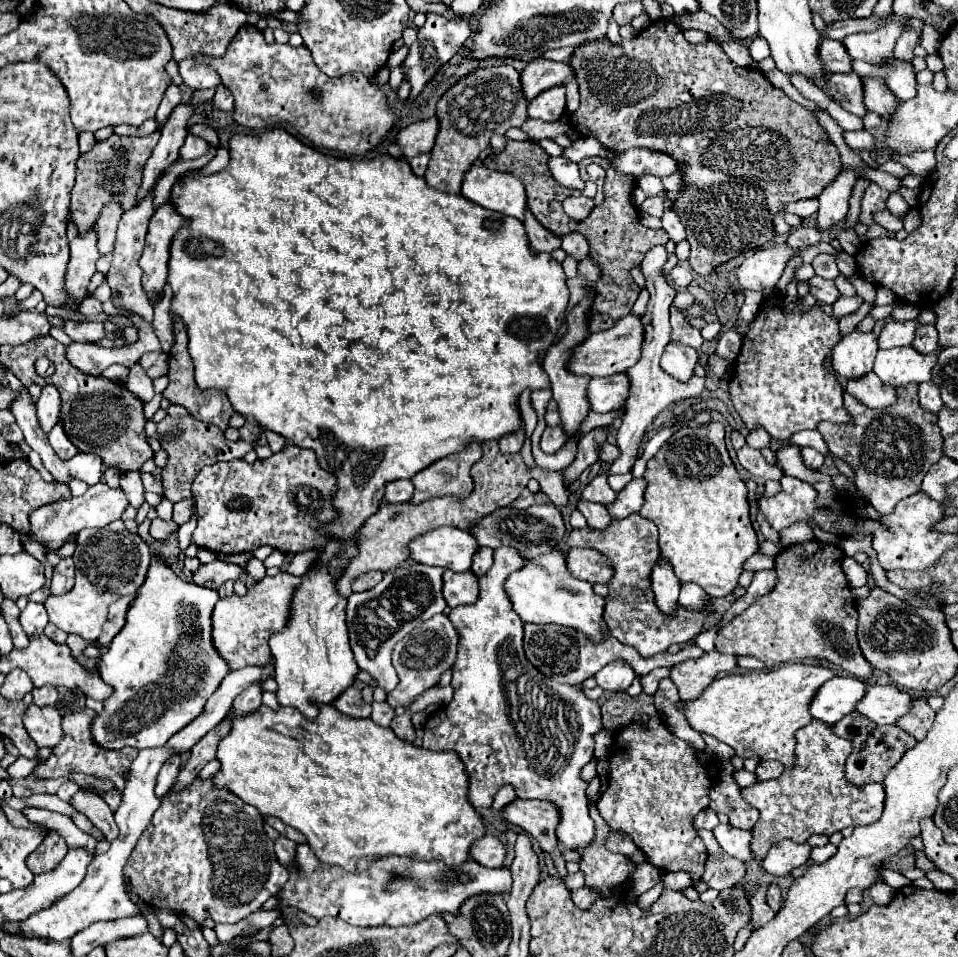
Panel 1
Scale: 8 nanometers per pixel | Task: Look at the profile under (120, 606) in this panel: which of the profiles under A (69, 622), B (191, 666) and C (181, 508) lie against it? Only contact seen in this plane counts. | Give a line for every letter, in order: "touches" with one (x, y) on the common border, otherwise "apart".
A: touches (107, 613)
B: touches (124, 622)
C: apart

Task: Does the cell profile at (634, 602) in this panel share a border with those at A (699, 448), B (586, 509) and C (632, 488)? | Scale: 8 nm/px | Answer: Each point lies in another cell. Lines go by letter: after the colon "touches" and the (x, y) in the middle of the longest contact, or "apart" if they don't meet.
A: touches (656, 527)
B: touches (597, 528)
C: touches (626, 516)

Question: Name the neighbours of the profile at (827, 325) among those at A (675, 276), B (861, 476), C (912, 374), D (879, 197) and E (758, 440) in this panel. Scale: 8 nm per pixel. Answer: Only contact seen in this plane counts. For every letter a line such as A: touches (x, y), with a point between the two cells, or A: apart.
A: apart
B: touches (838, 422)
C: apart
D: apart
E: touches (764, 429)

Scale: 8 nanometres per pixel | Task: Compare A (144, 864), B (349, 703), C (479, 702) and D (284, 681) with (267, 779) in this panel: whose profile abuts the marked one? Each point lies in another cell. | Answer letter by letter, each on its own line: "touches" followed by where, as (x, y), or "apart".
A: touches (238, 797)
B: touches (349, 715)
C: touches (464, 767)
D: touches (302, 712)

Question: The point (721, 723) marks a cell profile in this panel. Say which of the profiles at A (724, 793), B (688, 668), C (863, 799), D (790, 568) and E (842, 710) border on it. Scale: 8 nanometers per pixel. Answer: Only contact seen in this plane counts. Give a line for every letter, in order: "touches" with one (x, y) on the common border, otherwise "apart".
A: apart
B: touches (706, 688)
C: touches (796, 743)
D: touches (784, 664)
E: touches (816, 693)

